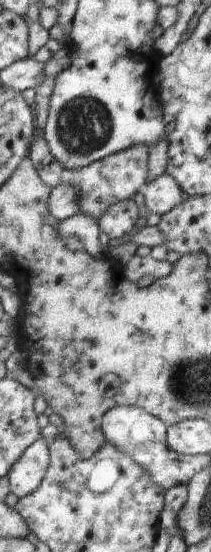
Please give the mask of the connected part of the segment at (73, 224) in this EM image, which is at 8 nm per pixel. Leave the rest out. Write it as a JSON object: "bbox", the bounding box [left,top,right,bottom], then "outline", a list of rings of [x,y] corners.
{"bbox":[57,214,110,259],"outline":[[[75,214],[61,221],[57,228],[59,228],[61,240],[65,241],[70,236],[79,238],[83,244],[83,250],[93,258],[103,259],[110,253],[109,246],[105,246],[99,240],[98,220],[91,216]]]}

